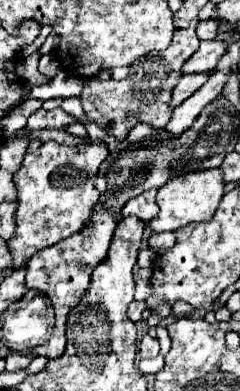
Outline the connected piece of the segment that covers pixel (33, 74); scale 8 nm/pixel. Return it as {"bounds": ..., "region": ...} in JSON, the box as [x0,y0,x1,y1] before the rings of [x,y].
{"bounds":[17,52,49,84],"region":[[[37,52],[31,54],[31,56],[21,58],[21,60],[17,62],[17,76],[19,76],[21,80],[31,82],[31,84],[43,84],[43,82],[49,82],[49,78],[45,78],[45,76],[39,74],[39,70],[37,70],[37,60],[39,60]]]}

